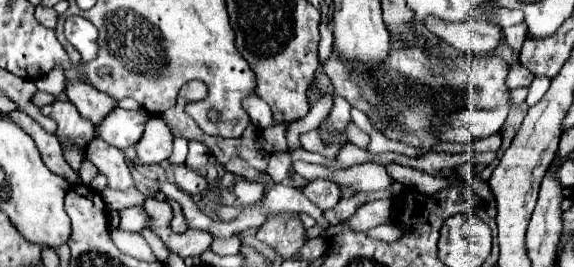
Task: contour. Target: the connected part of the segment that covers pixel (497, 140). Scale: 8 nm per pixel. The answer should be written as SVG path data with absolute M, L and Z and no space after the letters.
M494 133L486 139L478 139L476 143L472 143L472 151L474 153L480 153L480 151L498 151L502 145L502 133Z

